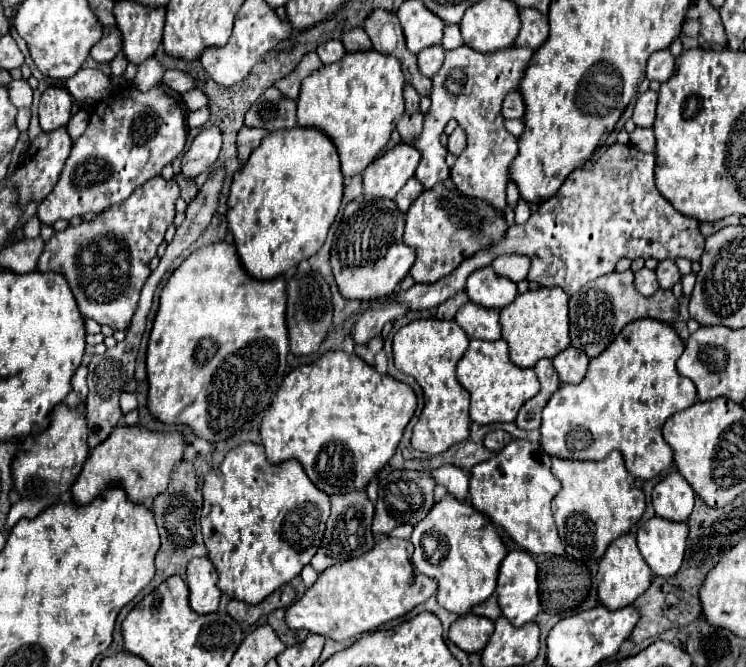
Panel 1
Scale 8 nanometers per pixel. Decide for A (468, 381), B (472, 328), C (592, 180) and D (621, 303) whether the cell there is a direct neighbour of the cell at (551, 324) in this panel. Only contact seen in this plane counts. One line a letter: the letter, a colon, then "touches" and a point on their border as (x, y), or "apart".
A: touches (510, 359)
B: touches (499, 324)
C: touches (557, 287)
D: touches (568, 321)

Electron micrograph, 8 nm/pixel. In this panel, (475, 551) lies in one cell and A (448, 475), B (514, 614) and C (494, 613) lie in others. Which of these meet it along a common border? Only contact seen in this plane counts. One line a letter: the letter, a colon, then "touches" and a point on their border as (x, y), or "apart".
A: touches (456, 497)
B: touches (498, 572)
C: touches (482, 601)

